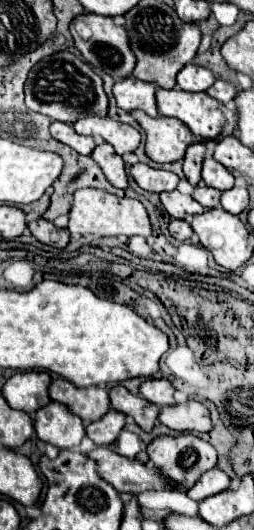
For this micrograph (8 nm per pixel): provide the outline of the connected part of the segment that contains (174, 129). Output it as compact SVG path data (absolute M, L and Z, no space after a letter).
M134 110L130 112L136 122L142 126L142 130L146 132L146 154L148 158L152 158L154 162L174 162L174 160L182 160L186 146L194 140L190 128L186 128L186 124L182 124L182 120L178 118L170 118L170 116L148 116L142 110Z

